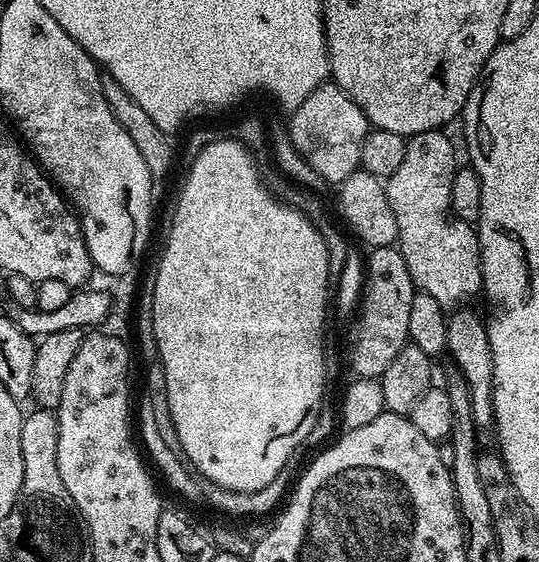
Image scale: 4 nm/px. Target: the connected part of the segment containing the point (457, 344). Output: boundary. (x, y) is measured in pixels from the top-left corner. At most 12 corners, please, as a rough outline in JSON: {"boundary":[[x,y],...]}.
{"boundary":[[447,318],[447,354],[461,369],[478,439],[495,434],[493,357],[486,319]]}

